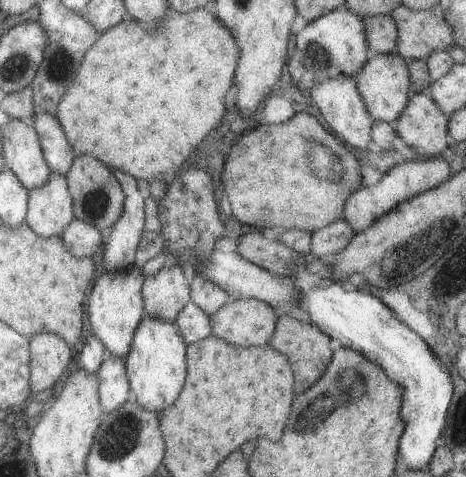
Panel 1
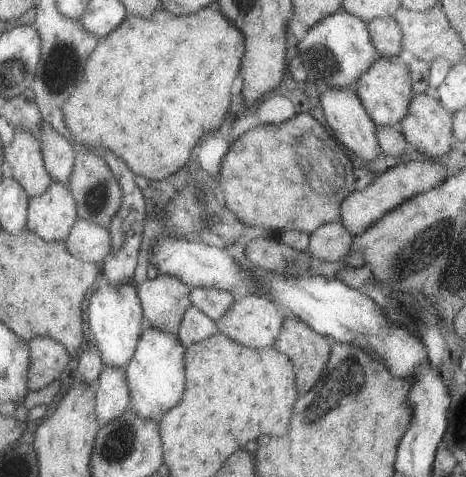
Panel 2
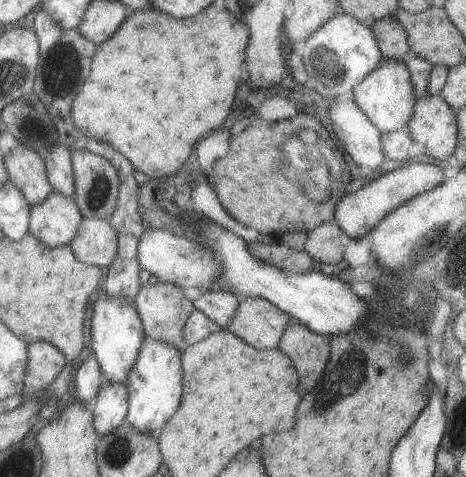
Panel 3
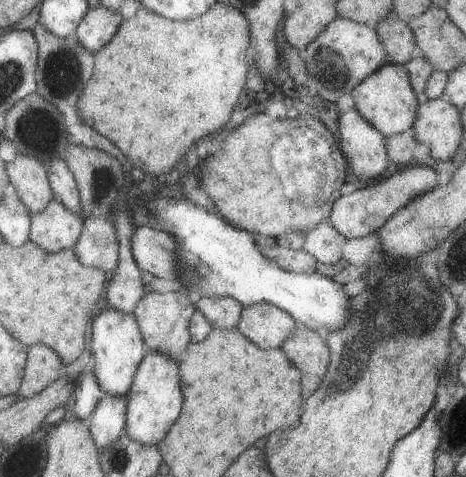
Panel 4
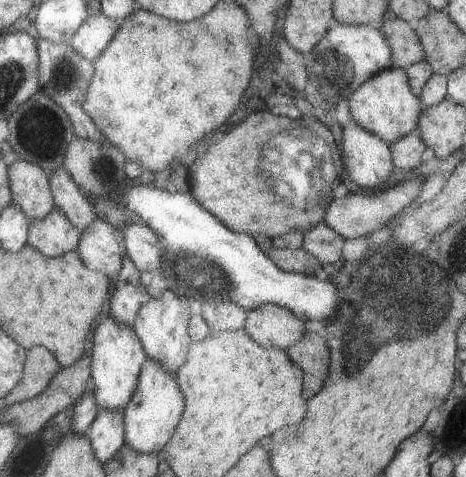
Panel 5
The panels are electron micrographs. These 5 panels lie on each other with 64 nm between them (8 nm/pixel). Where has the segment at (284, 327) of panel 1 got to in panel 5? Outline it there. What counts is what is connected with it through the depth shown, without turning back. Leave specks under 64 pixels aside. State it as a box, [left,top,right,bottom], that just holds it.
[285,332,329,398]

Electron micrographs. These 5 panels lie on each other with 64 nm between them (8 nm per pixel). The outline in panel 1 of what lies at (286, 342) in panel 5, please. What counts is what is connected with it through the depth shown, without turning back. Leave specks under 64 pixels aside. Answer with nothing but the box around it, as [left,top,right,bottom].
[209,298,277,346]

